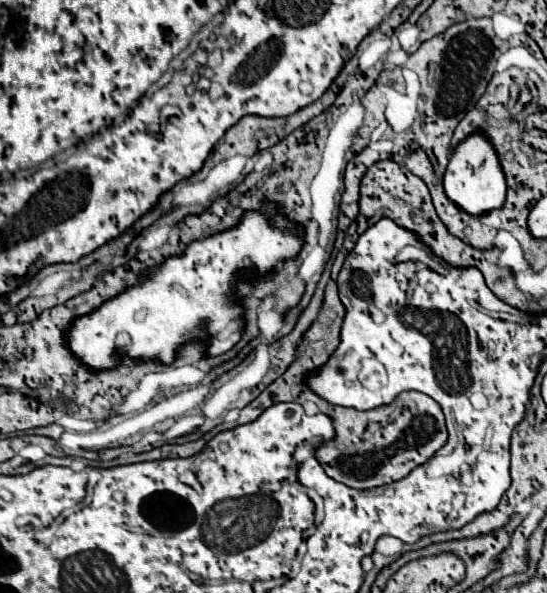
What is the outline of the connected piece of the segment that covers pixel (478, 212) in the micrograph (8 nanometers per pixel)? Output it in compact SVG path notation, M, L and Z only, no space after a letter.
M470 134L462 144L450 154L450 164L444 174L446 196L470 216L482 216L504 206L506 200L506 180L498 166L498 156L490 140L482 134Z

